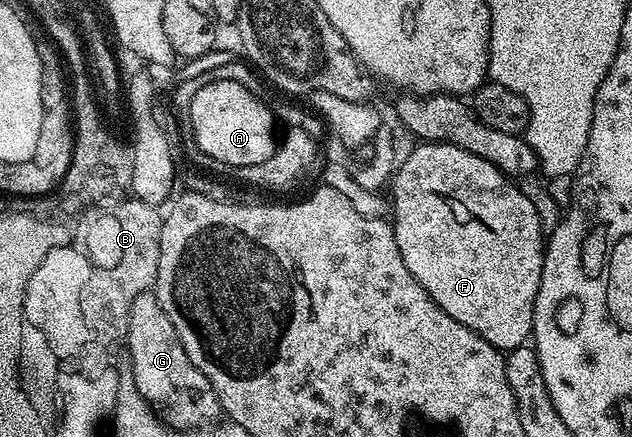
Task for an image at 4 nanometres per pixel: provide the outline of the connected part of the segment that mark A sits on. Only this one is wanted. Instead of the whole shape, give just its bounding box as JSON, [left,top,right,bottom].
[190,81,278,165]

